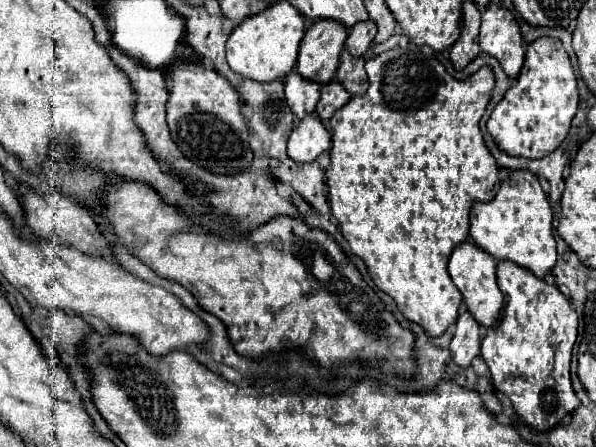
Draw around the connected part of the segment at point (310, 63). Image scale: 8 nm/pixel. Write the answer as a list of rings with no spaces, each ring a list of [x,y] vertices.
[[[315,20],[303,40],[295,70],[311,82],[321,86],[335,78],[339,56],[345,48],[347,28],[335,20]]]

